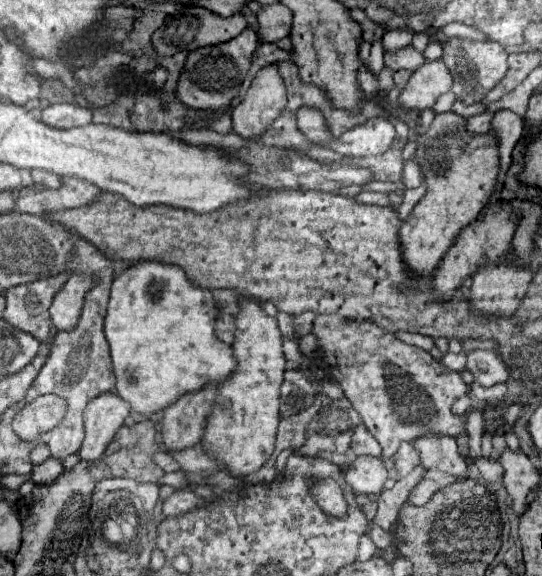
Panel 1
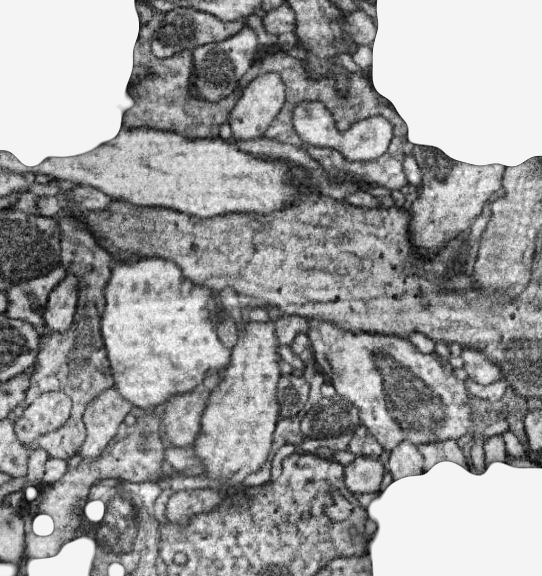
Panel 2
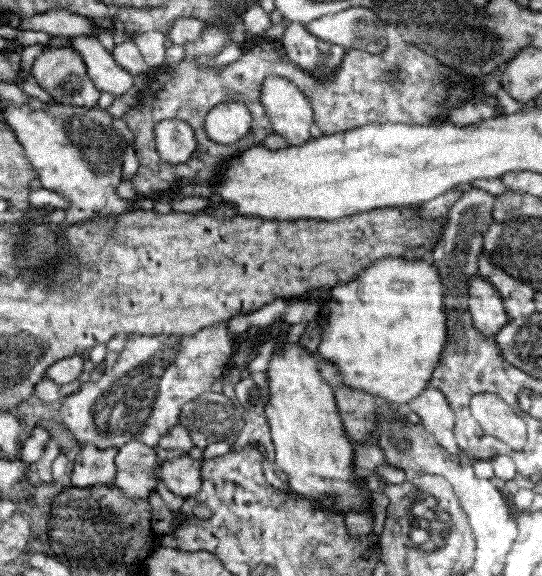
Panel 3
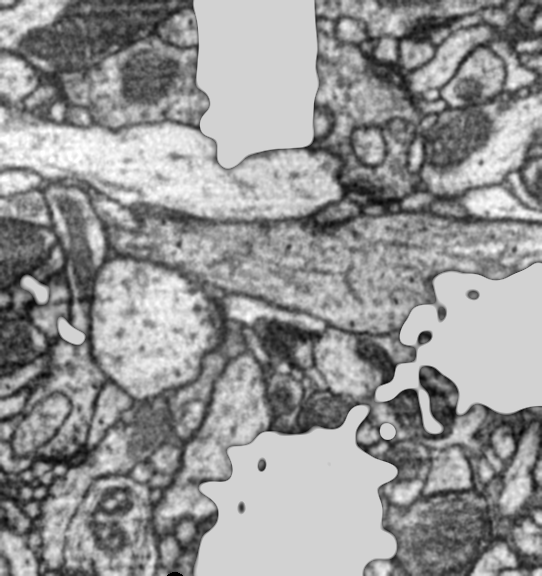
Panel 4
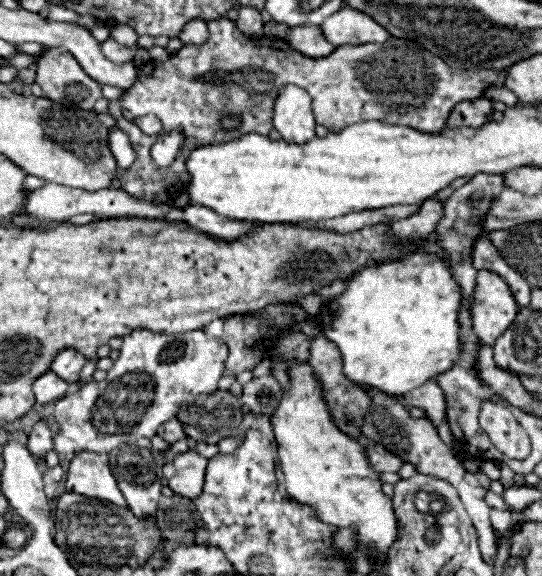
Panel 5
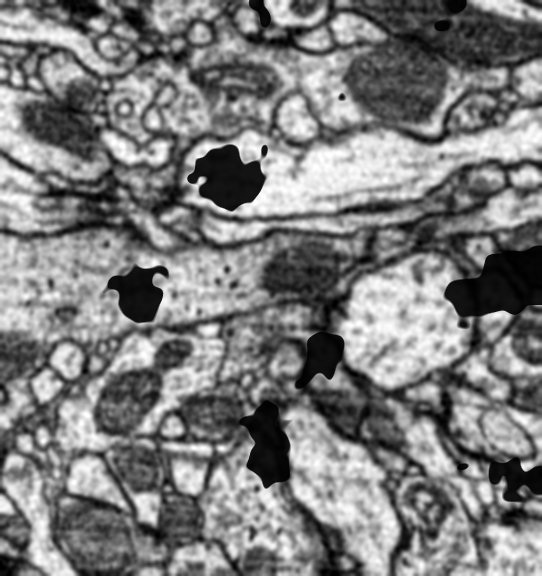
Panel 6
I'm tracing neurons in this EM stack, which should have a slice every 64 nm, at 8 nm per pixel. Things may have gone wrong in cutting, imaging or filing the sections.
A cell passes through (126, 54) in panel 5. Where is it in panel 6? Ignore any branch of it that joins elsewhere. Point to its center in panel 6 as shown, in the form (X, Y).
(109, 48)

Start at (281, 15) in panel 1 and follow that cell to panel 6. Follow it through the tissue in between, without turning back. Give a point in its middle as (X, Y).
(246, 20)

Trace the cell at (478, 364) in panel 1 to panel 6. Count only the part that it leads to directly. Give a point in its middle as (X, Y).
(69, 361)

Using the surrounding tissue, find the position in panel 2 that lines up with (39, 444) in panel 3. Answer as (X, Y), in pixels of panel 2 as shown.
(502, 444)

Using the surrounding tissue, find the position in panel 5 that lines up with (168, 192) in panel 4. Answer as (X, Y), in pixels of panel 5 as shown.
(373, 192)

